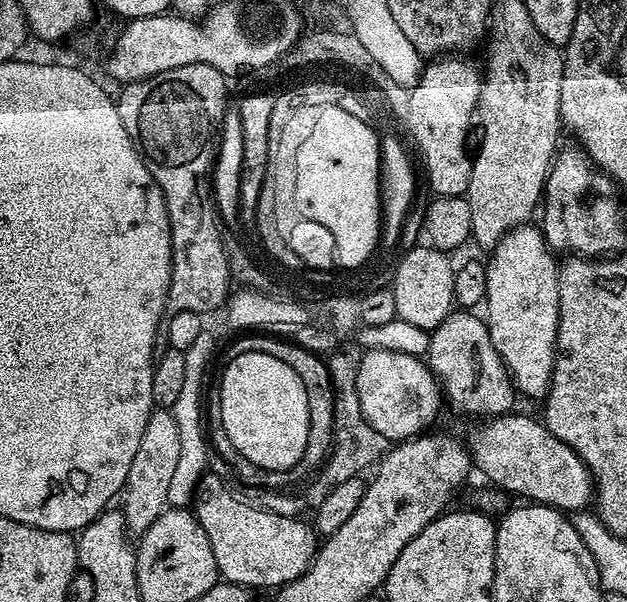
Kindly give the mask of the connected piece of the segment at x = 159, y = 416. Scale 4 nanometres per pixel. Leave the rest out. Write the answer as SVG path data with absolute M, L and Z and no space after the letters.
M171 409L152 410L149 421L145 425L145 433L141 437L141 445L137 445L137 453L133 457L133 465L129 465L127 486L122 492L121 510L127 530L131 533L142 533L168 510L167 502L169 484L176 472L177 461L180 460L180 434L177 431L177 421Z

